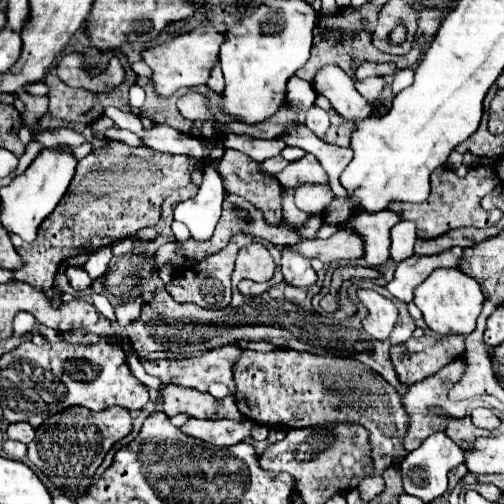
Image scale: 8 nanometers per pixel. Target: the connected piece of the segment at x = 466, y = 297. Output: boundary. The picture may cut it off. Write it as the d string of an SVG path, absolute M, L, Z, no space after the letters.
M435 269L423 283L415 287L415 305L421 309L427 327L439 335L451 333L471 333L475 329L475 321L481 313L483 293L475 279L467 277L459 269Z

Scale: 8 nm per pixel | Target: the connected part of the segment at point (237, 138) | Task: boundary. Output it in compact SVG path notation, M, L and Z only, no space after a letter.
M233 135L229 137L229 149L237 149L245 155L249 155L255 161L265 161L269 157L279 155L279 151L285 147L281 139L255 139L249 135Z

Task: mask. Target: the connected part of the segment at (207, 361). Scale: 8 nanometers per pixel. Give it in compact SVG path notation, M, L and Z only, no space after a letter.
M229 343L229 345L223 345L219 349L213 349L213 351L205 351L203 355L195 355L195 357L181 357L175 359L161 359L161 360L149 360L141 359L141 365L145 367L145 371L157 379L161 379L163 383L175 383L175 385L183 385L183 387L191 387L191 389L197 389L197 391L207 391L207 387L213 383L213 381L219 381L219 383L225 383L231 393L237 393L237 387L235 387L235 379L233 379L233 363L241 357L243 349L235 343Z

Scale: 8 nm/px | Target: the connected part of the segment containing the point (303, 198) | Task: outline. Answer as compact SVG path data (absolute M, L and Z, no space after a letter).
M303 183L295 189L295 205L307 213L319 213L333 201L333 191L329 185Z

